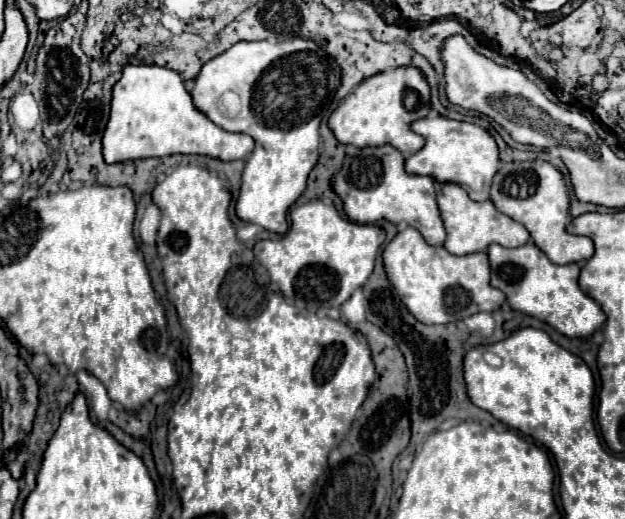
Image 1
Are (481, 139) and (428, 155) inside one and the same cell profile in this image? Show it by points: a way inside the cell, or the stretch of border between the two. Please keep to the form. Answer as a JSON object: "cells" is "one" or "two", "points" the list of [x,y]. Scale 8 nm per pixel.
{"cells":"one","points":[[430,156]]}

